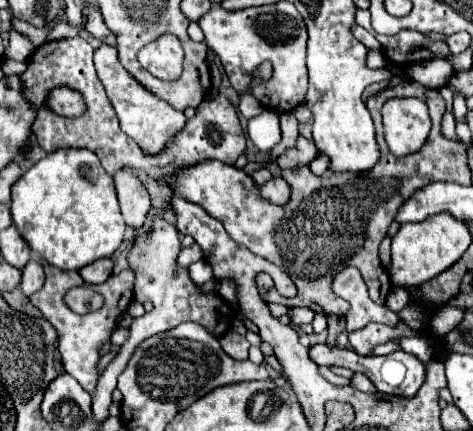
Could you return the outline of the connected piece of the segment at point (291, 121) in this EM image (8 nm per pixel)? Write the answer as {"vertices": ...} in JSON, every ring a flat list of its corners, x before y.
{"vertices":[[292,112,280,116,280,124,282,124,282,142,272,150,272,160,276,160,278,154,282,154,290,146,294,146,296,138,298,138,298,120,294,118]]}

